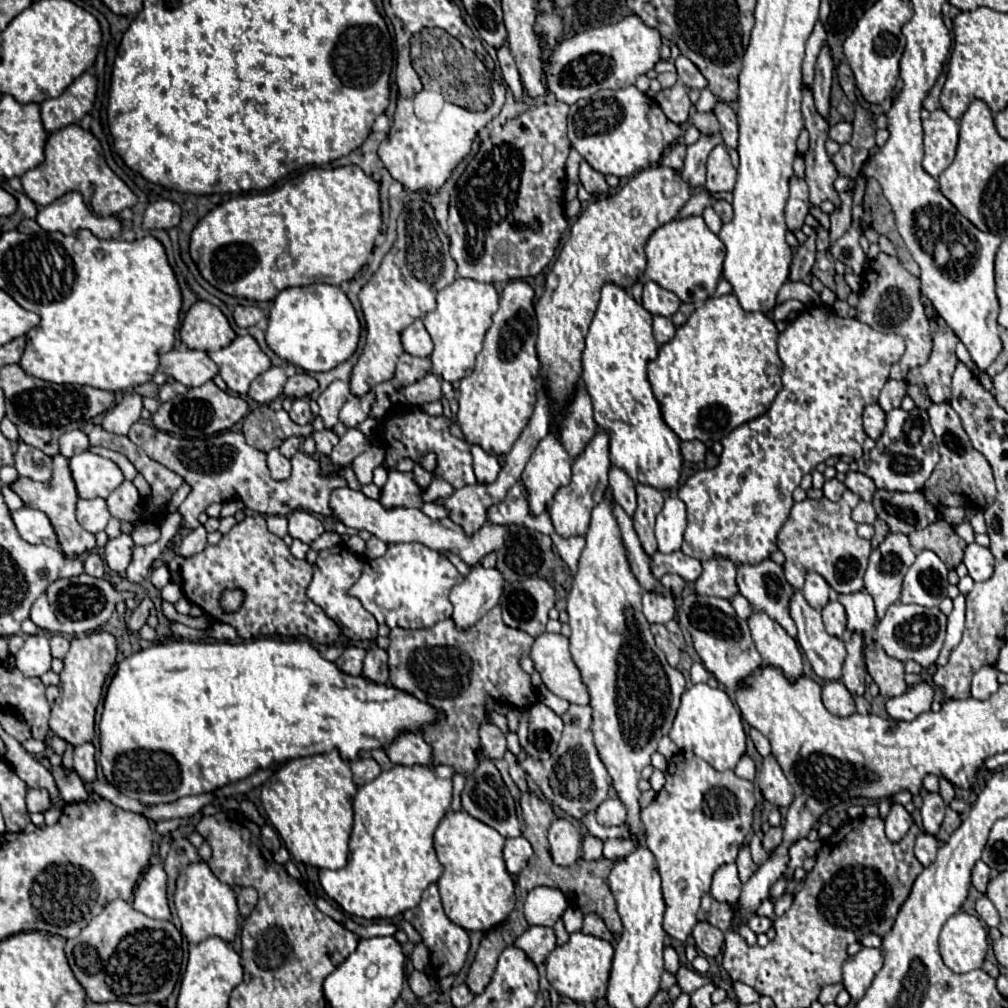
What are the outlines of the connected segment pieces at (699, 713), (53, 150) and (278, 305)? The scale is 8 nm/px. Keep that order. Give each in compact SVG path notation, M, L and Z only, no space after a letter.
M706 683L692 685L684 691L680 709L674 719L674 727L670 729L670 739L678 745L678 749L694 751L694 755L702 757L708 765L718 771L734 769L746 751L746 733L742 727L742 717L732 705L730 697L722 689L712 689Z
M68 125L50 135L46 143L46 161L34 171L24 173L22 185L24 193L42 207L50 205L68 191L80 191L96 215L118 215L122 209L136 203L136 195L130 187L106 165L100 141L80 125Z
M314 283L314 285L306 285L306 287L288 287L288 289L280 291L278 297L274 299L274 305L272 305L272 311L268 317L266 341L278 357L286 359L292 365L302 367L304 371L330 371L336 365L350 359L352 353L356 351L358 341L360 341L360 321L358 321L358 315L354 311L352 303L348 301L346 293L336 285Z

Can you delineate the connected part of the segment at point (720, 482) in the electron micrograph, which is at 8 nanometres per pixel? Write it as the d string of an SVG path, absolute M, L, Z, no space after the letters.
M810 307L810 309L804 309L800 313L800 317L792 323L788 323L788 327L780 333L780 339L778 339L778 353L780 353L780 359L784 363L784 373L782 373L782 389L780 393L776 395L776 399L772 401L770 409L736 427L730 435L722 437L722 455L720 455L720 461L714 469L706 469L706 471L698 471L694 473L678 491L678 497L684 501L686 505L686 519L688 519L688 527L684 531L684 543L682 543L682 551L698 561L706 561L706 559L714 559L714 557L722 557L722 559L730 559L736 567L748 563L748 565L758 565L762 563L764 559L770 559L770 555L778 549L776 545L776 537L778 537L778 529L784 525L786 517L790 515L790 509L794 505L794 499L792 499L792 491L800 485L802 477L806 473L812 473L816 469L818 463L824 463L828 457L834 457L834 455L848 455L848 457L854 457L854 459L860 459L862 457L862 443L866 439L866 433L862 429L862 411L866 405L870 403L876 403L878 401L878 393L880 389L884 387L884 383L888 381L888 375L890 375L890 367L900 361L902 353L904 353L906 345L902 341L902 337L898 337L898 333L878 333L874 329L870 329L868 325L860 323L858 319L850 319L850 317L838 317L830 307Z

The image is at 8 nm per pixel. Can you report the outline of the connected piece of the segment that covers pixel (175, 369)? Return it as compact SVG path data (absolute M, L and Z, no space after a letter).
M178 347L168 353L162 353L160 369L168 377L188 387L200 387L206 381L214 379L214 375L218 375L218 365L208 357L208 353L186 347Z

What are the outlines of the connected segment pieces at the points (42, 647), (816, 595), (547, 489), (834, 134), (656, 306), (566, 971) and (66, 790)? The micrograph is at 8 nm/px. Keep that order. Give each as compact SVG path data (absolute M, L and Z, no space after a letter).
M44 633L26 637L24 647L14 655L16 667L26 677L42 677L50 669L50 641Z
M808 573L806 583L802 587L802 595L814 609L822 609L830 601L830 585L824 581L822 575L818 573Z
M548 433L548 437L538 443L522 473L532 517L544 513L554 493L570 483L570 463L572 459L554 433Z
M836 123L830 127L830 139L834 139L836 143L846 143L852 137L852 125L850 123Z
M646 281L642 293L642 305L650 315L672 317L680 307L680 299L672 291L666 291L660 285L656 285L654 281Z
M572 933L570 941L566 945L556 947L546 959L548 981L560 995L570 997L572 1001L578 1001L578 1003L596 1001L606 995L612 957L614 957L614 949L608 941L592 935L584 935L584 933Z
M46 757L38 759L42 765L46 765L46 769L52 773L58 789L60 789L60 795L66 803L78 803L78 801L86 801L88 799L88 791L84 787L84 783L80 781L80 777L72 771L72 773L66 773L62 765L50 765L50 761Z

